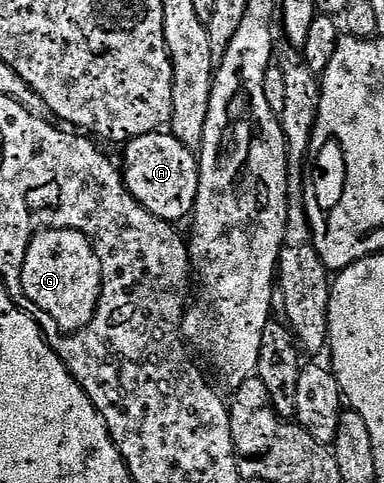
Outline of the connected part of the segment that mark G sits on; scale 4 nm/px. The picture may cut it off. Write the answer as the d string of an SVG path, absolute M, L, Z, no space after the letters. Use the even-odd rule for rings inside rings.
M45 227L35 232L30 240L22 263L22 296L30 299L44 315L50 316L57 332L81 330L88 318L96 318L92 310L100 306L100 298L115 299L113 287L98 288L104 268L94 254L96 248L89 236L73 228ZM78 296L86 300L86 304L82 304L82 316L78 316Z

